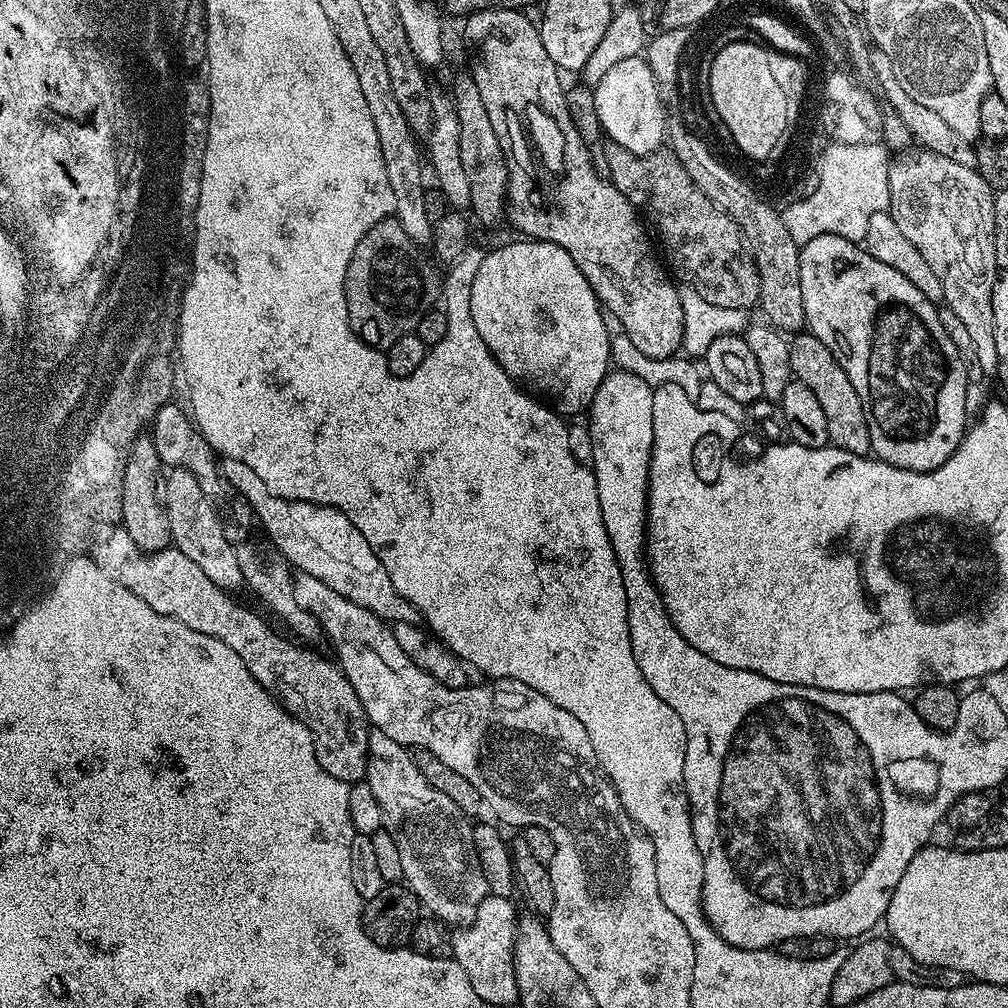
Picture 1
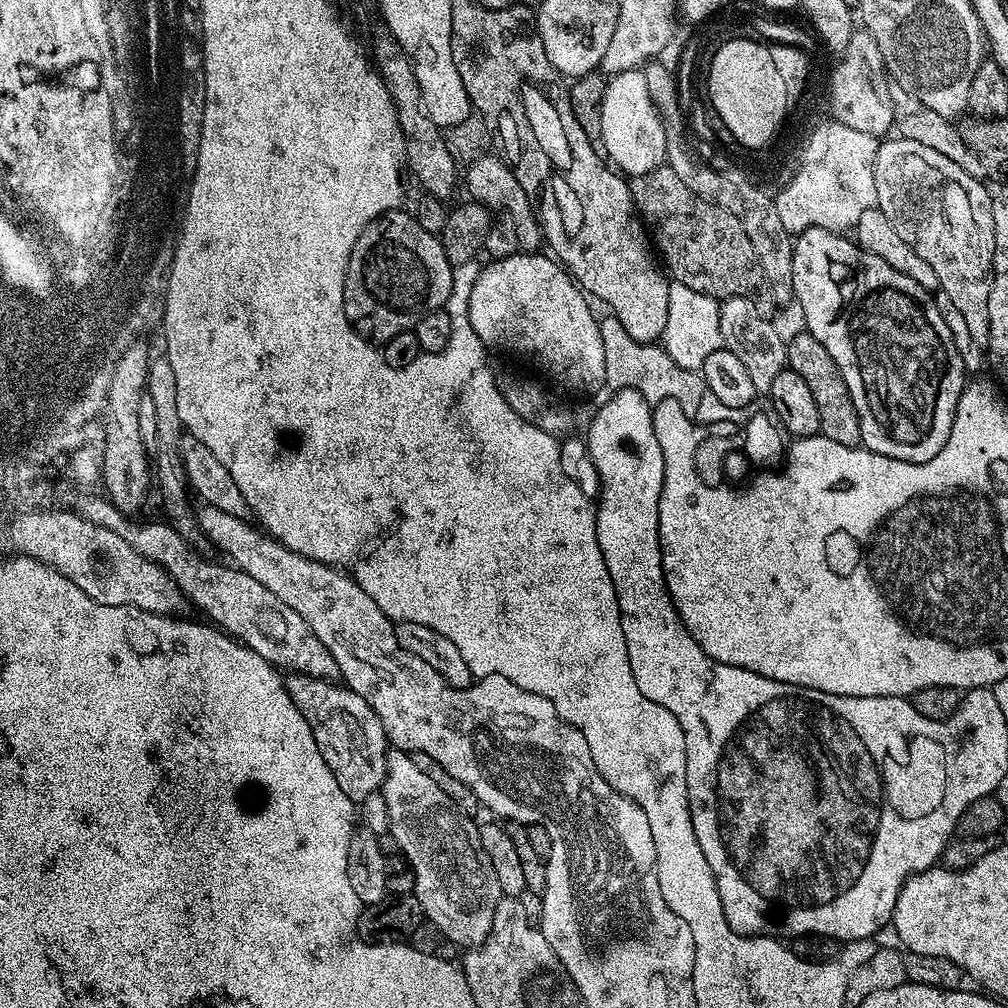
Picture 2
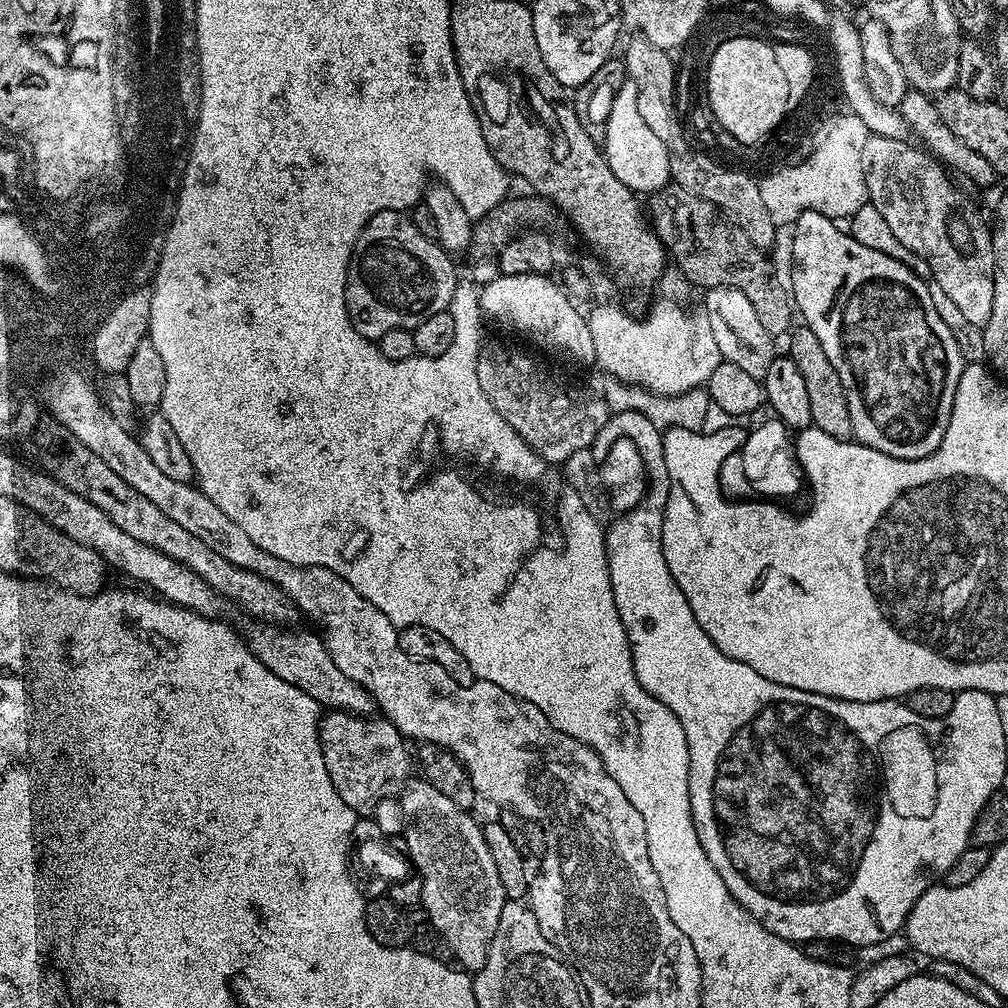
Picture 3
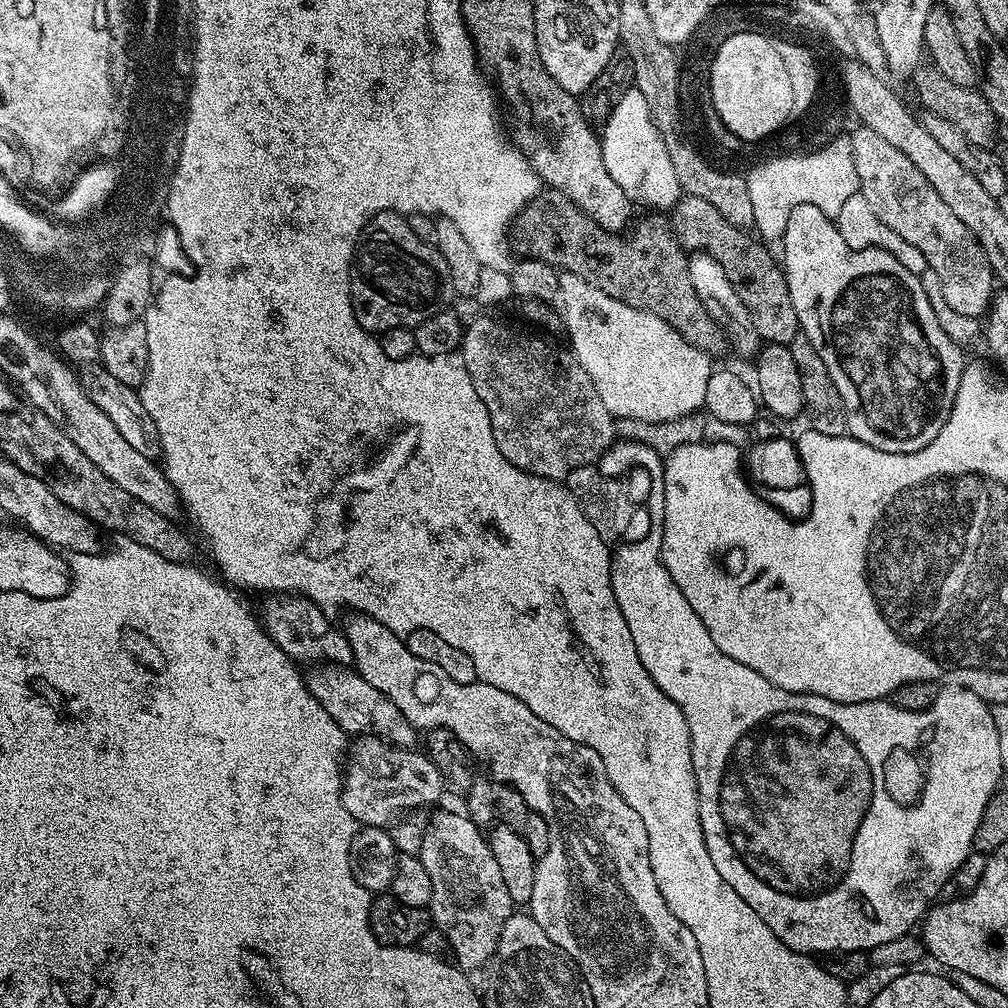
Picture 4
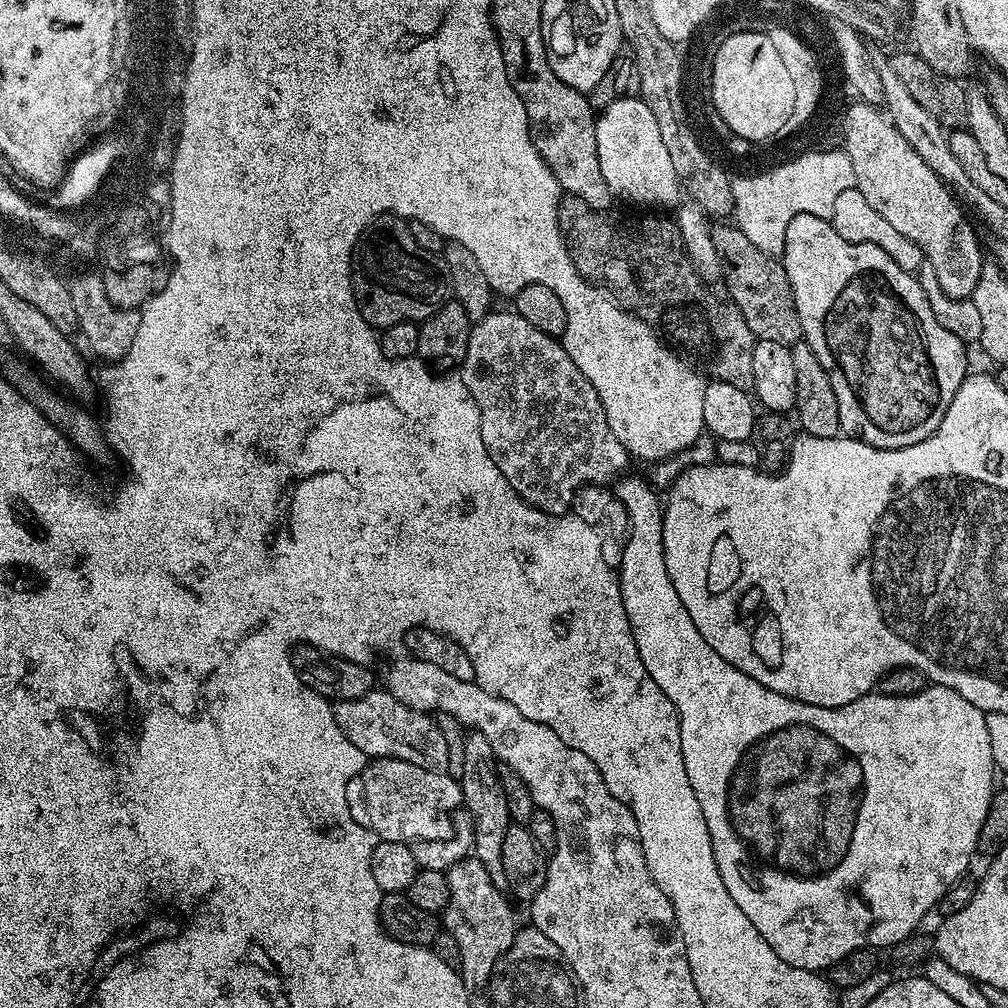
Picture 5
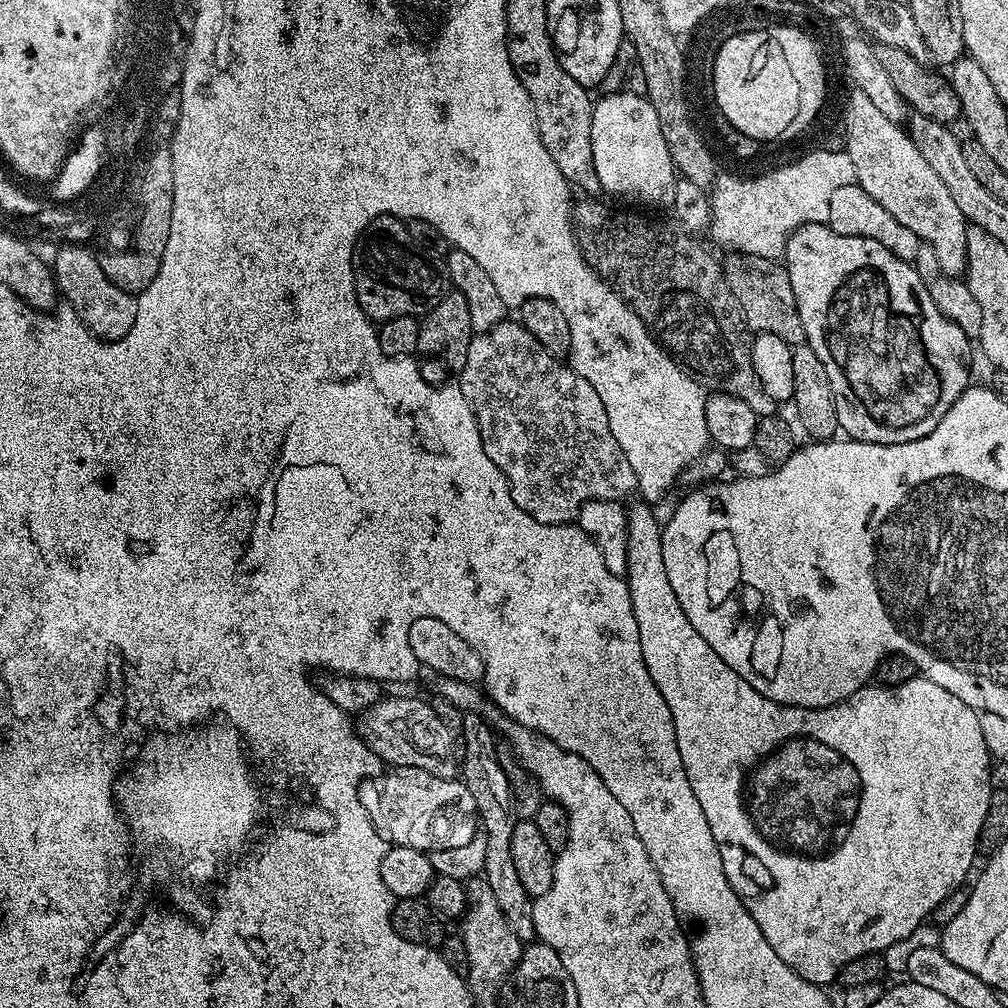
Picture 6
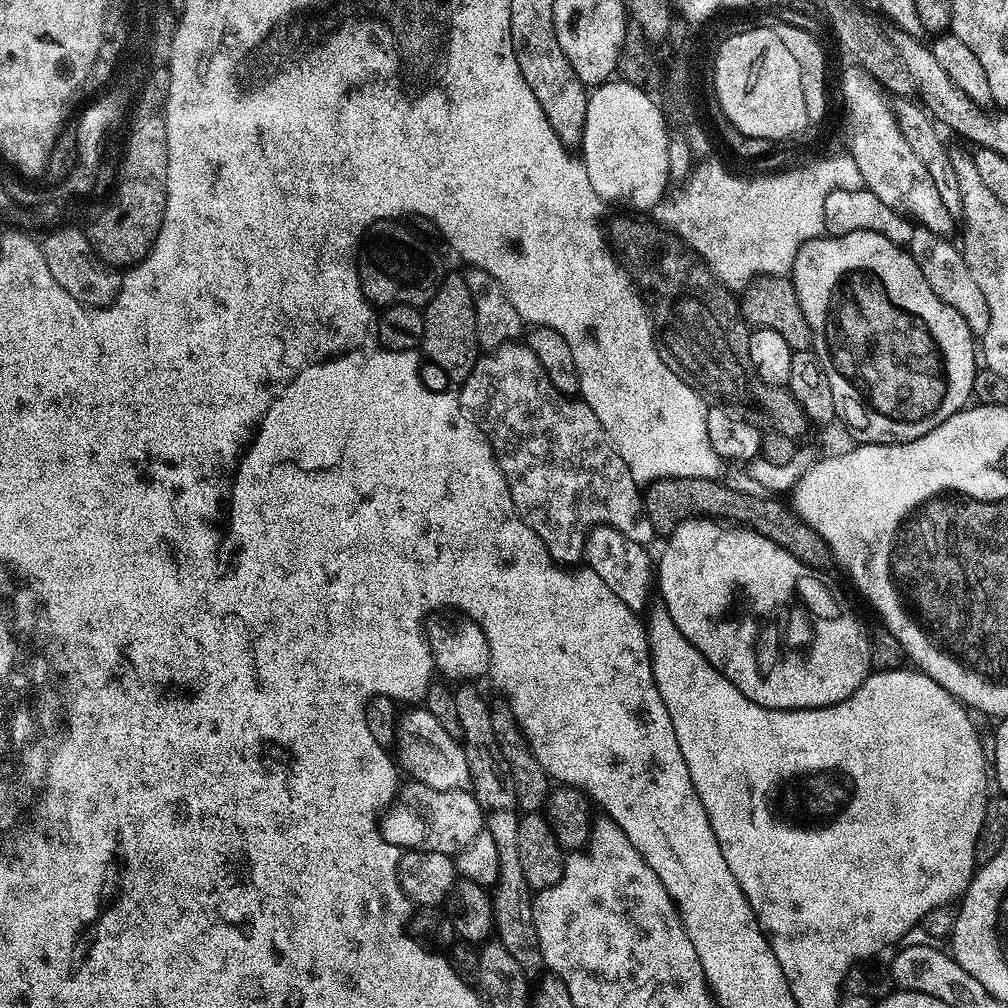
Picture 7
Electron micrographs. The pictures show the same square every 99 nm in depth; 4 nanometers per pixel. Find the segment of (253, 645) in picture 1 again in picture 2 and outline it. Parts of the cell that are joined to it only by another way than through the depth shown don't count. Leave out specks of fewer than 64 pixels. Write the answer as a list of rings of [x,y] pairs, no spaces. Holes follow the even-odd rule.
[[[24,510],[21,515],[24,520],[18,519],[17,515],[11,517],[13,521],[12,533],[9,537],[10,545],[19,555],[29,556],[32,561],[49,568],[57,568],[63,576],[68,576],[91,600],[98,604],[105,604],[113,608],[129,604],[132,608],[141,608],[143,612],[153,612],[159,616],[172,616],[180,614],[186,608],[186,601],[180,592],[180,587],[170,578],[170,574],[148,560],[142,554],[138,554],[125,542],[114,530],[106,530],[85,520],[83,516],[72,512],[54,512],[58,510]],[[292,674],[287,677],[286,683],[294,706],[298,706],[302,718],[306,718],[314,734],[314,742],[318,742],[318,754],[322,754],[324,767],[330,770],[338,786],[342,786],[342,794],[346,794],[346,798],[353,802],[359,802],[370,794],[381,791],[381,784],[387,774],[387,754],[390,745],[382,730],[382,722],[378,722],[378,714],[370,710],[370,702],[366,702],[366,698],[362,698],[352,688],[340,682]]]

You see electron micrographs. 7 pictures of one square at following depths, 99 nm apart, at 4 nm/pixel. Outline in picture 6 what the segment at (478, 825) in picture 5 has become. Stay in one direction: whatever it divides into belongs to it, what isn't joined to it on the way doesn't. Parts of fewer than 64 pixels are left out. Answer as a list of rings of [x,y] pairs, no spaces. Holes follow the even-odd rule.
[[[464,712],[462,736],[465,738],[464,748],[462,744],[462,779],[474,798],[479,827],[486,834],[486,862],[482,878],[498,901],[498,907],[502,909],[502,918],[510,922],[510,930],[514,930],[514,934],[522,942],[535,941],[537,934],[532,909],[534,897],[526,894],[510,854],[510,837],[514,835],[518,817],[512,802],[510,782],[506,782],[506,774],[502,774],[493,725],[479,712]]]

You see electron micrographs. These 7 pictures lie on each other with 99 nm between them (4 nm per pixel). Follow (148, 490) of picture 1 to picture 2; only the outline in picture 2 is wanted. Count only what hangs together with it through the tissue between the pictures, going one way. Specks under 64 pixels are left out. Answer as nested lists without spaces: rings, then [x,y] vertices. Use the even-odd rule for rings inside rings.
[[[132,344],[116,360],[116,365],[110,368],[108,378],[108,396],[104,400],[102,411],[102,427],[104,430],[104,458],[102,469],[104,468],[104,488],[107,499],[111,500],[112,505],[118,511],[125,514],[136,514],[144,504],[144,499],[148,496],[148,483],[151,485],[154,480],[154,472],[150,467],[149,450],[146,447],[139,430],[138,402],[139,398],[146,393],[148,382],[148,369],[150,359],[148,360],[148,348],[144,344]]]

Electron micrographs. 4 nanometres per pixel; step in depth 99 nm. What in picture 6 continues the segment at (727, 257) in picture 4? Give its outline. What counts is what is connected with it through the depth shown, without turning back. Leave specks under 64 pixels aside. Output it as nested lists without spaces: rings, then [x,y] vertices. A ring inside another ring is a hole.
[[[745,252],[732,254],[729,257],[729,260],[725,259],[722,264],[724,277],[730,286],[730,294],[734,294],[734,298],[740,307],[740,312],[744,315],[744,322],[749,329],[753,333],[775,334],[777,338],[782,338],[782,342],[793,346],[805,343],[802,318],[798,310],[798,302],[794,298],[794,286],[790,286],[790,274],[787,267],[780,260],[762,258],[761,256],[746,254]]]

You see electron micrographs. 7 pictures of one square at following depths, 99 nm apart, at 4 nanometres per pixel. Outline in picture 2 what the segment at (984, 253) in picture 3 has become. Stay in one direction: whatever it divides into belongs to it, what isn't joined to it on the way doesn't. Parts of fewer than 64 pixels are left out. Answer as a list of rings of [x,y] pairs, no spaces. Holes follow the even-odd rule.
[[[884,138],[880,140],[880,145],[876,151],[874,158],[874,190],[876,191],[876,207],[882,210],[882,214],[886,214],[886,218],[890,218],[890,222],[894,226],[894,230],[898,230],[898,235],[905,240],[906,246],[910,246],[910,250],[914,250],[914,254],[920,257],[934,269],[934,274],[938,274],[938,282],[940,283],[939,291],[945,292],[952,301],[954,307],[964,315],[971,336],[974,342],[978,342],[981,346],[987,345],[988,335],[990,334],[990,310],[988,309],[988,299],[990,298],[990,290],[992,289],[992,267],[994,266],[994,218],[992,217],[992,198],[993,193],[984,189],[985,181],[978,176],[966,174],[966,170],[962,170],[962,166],[958,166],[954,162],[950,162],[950,158],[945,158],[943,154],[938,154],[934,150],[930,150],[930,146],[922,146],[918,142],[910,142],[903,138]]]

